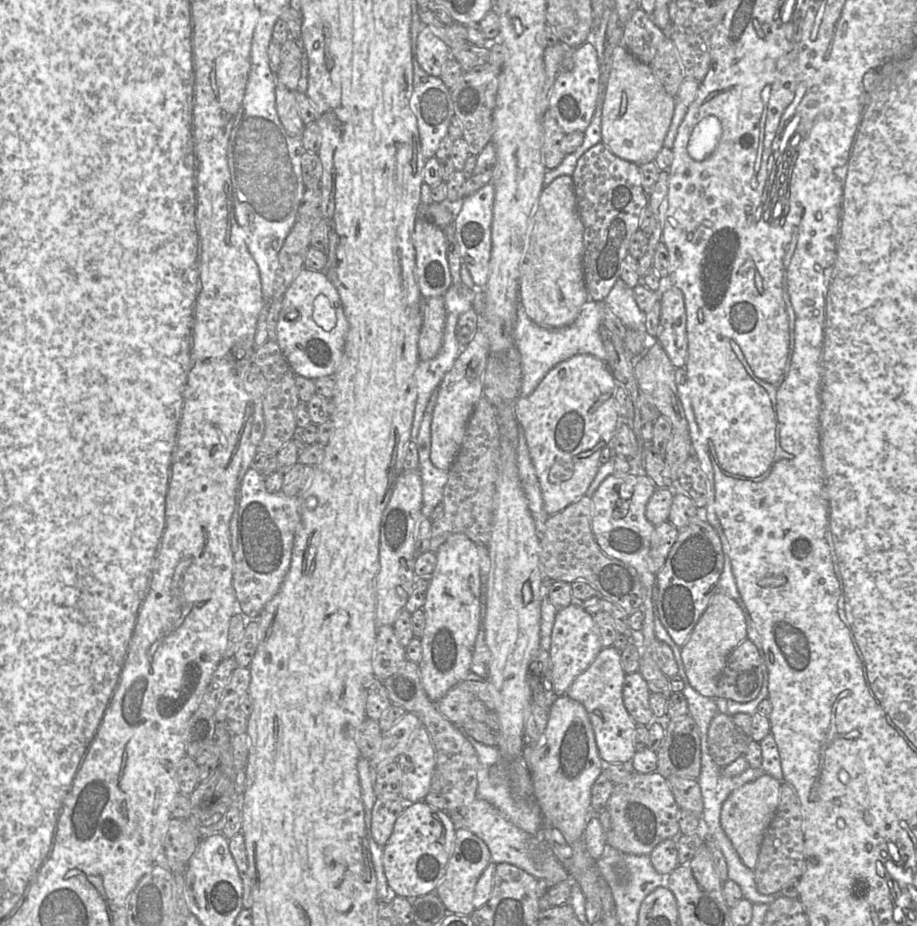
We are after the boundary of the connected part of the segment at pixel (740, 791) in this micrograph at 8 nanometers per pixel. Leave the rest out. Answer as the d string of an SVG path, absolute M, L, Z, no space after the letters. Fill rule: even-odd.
M764 773L756 780L734 790L723 803L720 823L742 862L754 870L766 829L770 825L780 800L781 782Z

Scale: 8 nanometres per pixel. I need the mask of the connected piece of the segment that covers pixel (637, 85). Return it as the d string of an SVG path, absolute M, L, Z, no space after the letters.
M617 46L607 78L601 117L601 143L617 157L637 165L654 162L664 147L674 112L674 98L662 87L651 69L624 46Z

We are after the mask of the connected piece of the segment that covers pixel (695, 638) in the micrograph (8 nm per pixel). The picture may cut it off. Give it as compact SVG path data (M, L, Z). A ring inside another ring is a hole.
M717 591L707 609L693 629L687 642L681 647L681 658L686 677L701 695L715 698L718 678L732 650L748 639L743 609L727 594Z

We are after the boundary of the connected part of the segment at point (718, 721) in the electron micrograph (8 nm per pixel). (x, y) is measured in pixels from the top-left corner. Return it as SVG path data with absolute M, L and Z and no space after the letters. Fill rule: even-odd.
M718 713L711 720L707 738L711 756L720 768L743 756L752 740L736 726L728 713Z

